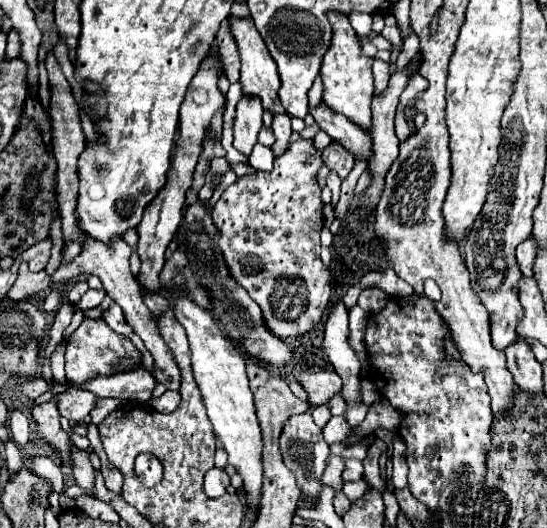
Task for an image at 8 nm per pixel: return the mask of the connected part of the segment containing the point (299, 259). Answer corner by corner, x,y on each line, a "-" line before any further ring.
299,138
297,142
289,144
283,156
275,158
271,172
255,172
251,176
247,174
227,186
211,212
219,232
217,244
223,252
223,260
227,262
227,270
231,272
235,282
243,286
249,296
263,308
263,318
269,332
273,332
273,336
279,336
281,340
305,334
315,328
331,296
331,274
319,256
323,206
321,188
315,176
321,166
321,152
313,146
313,140

